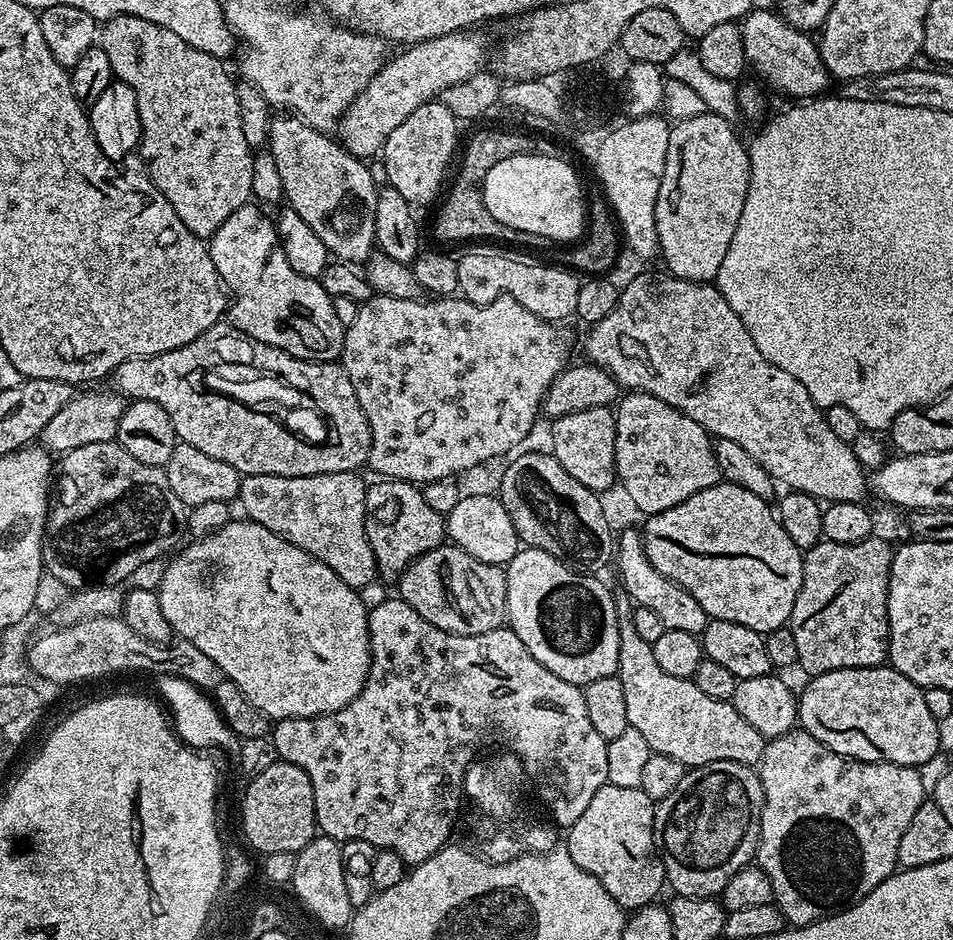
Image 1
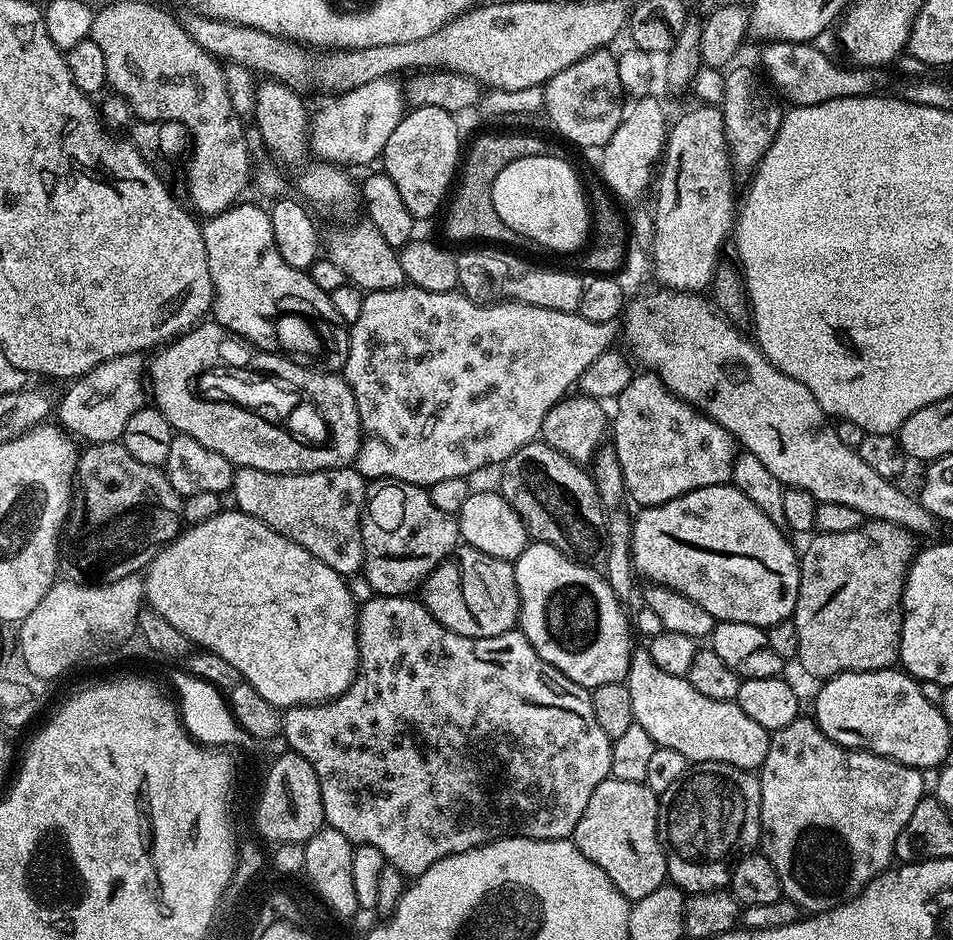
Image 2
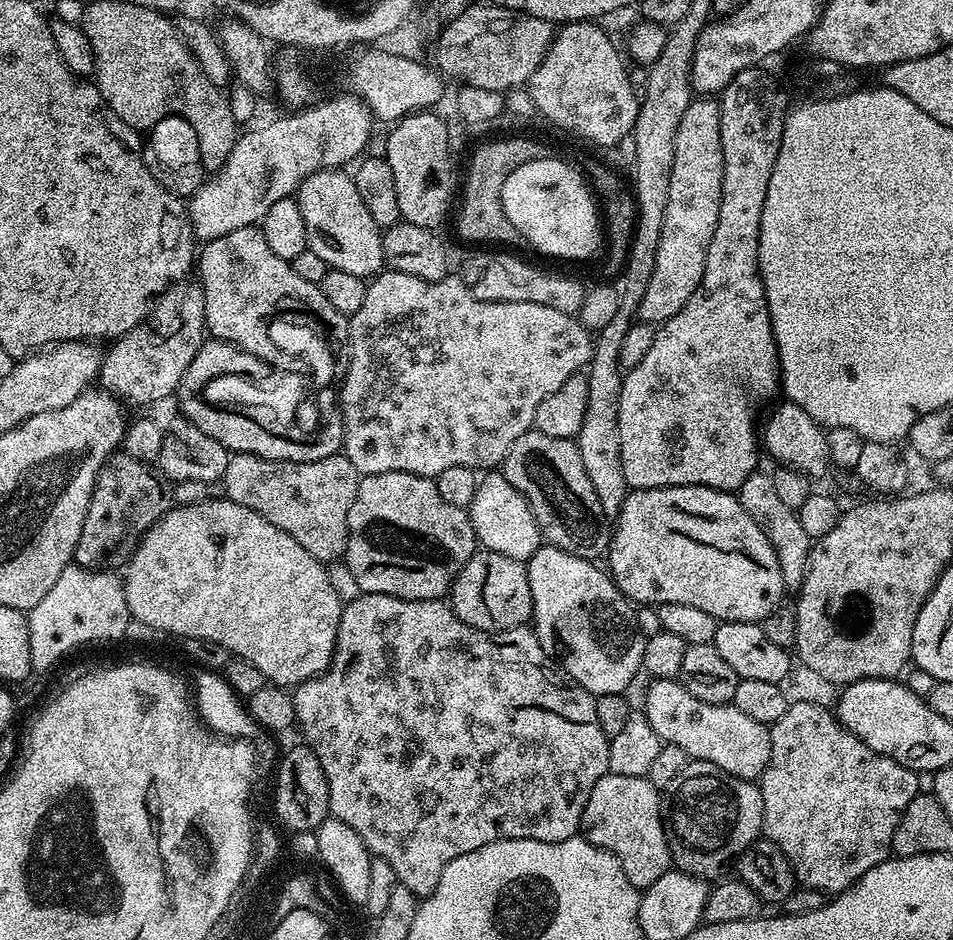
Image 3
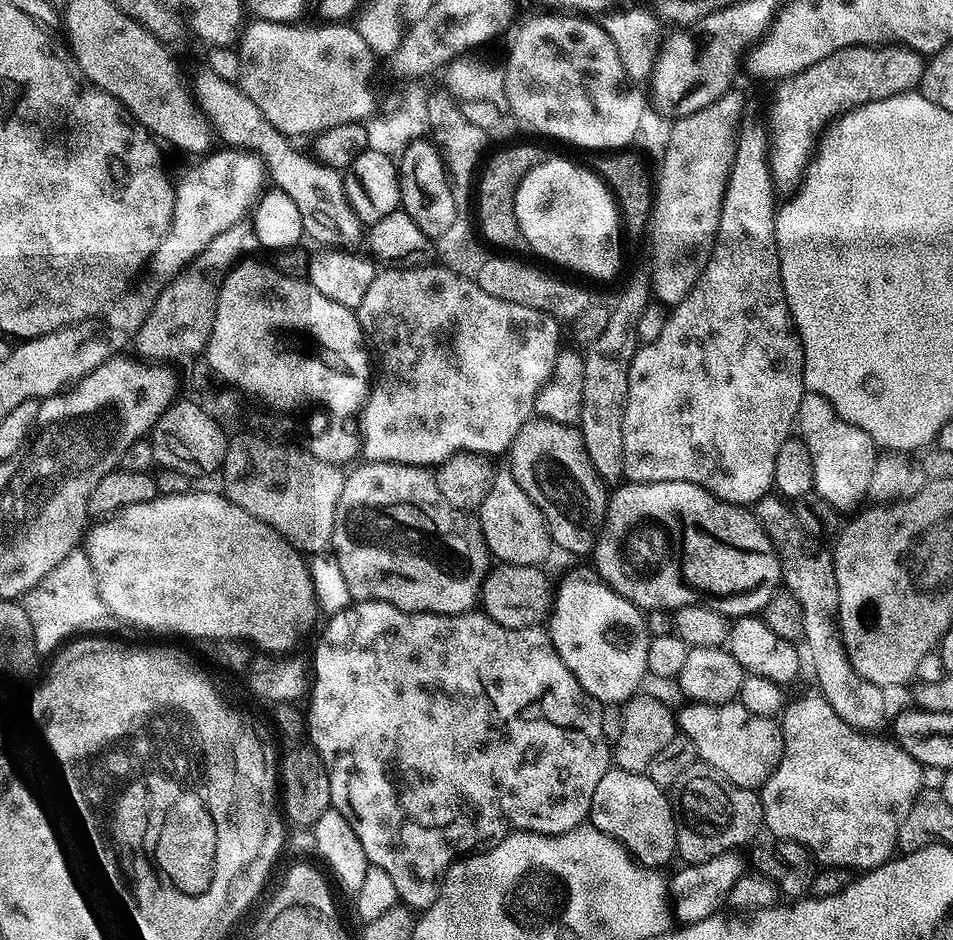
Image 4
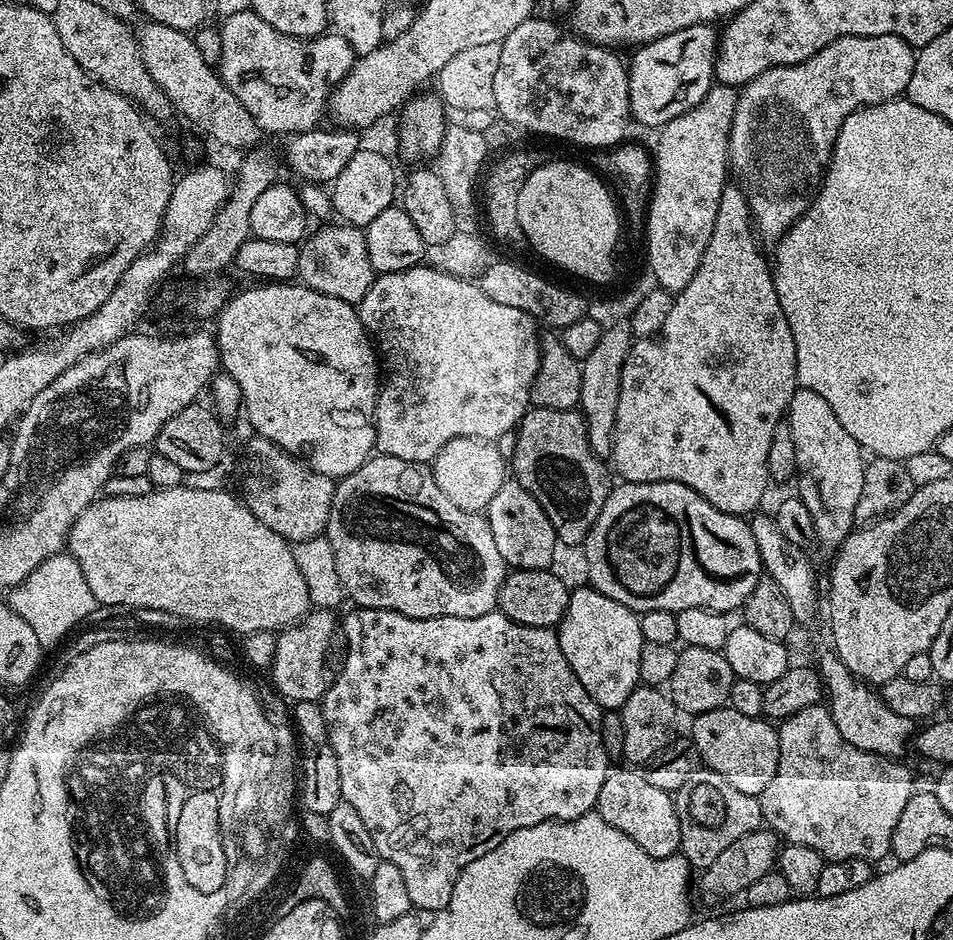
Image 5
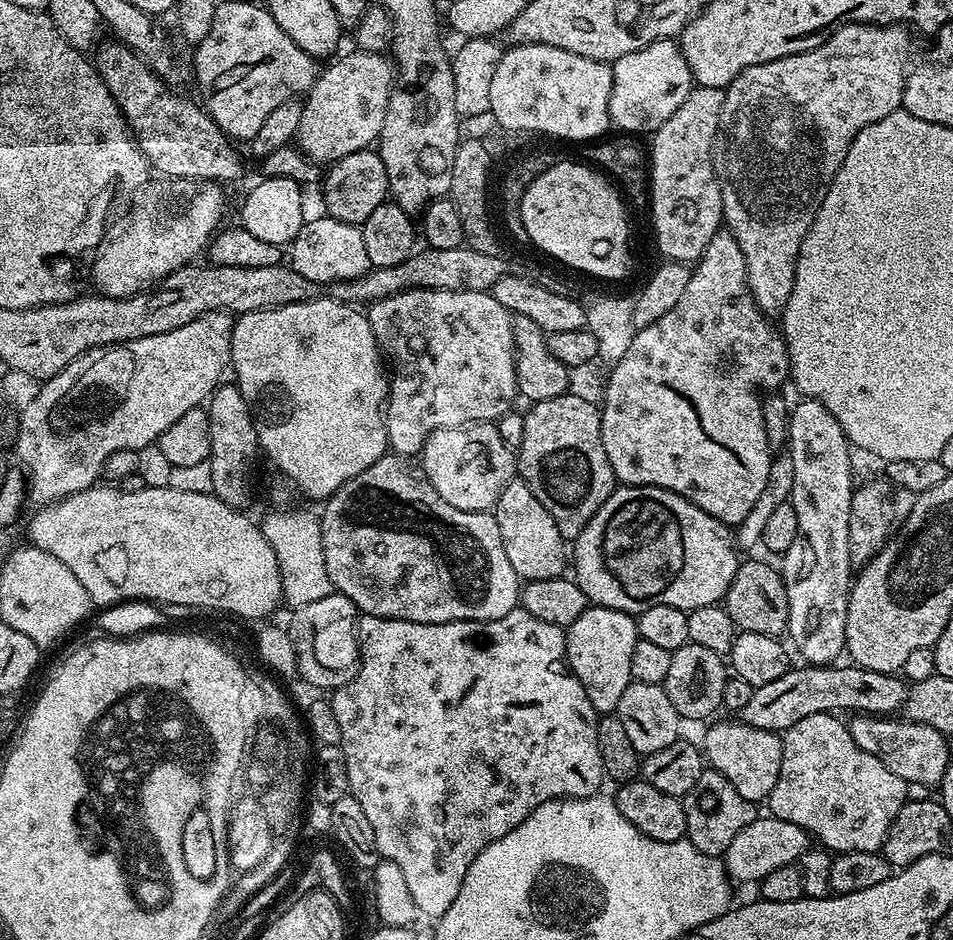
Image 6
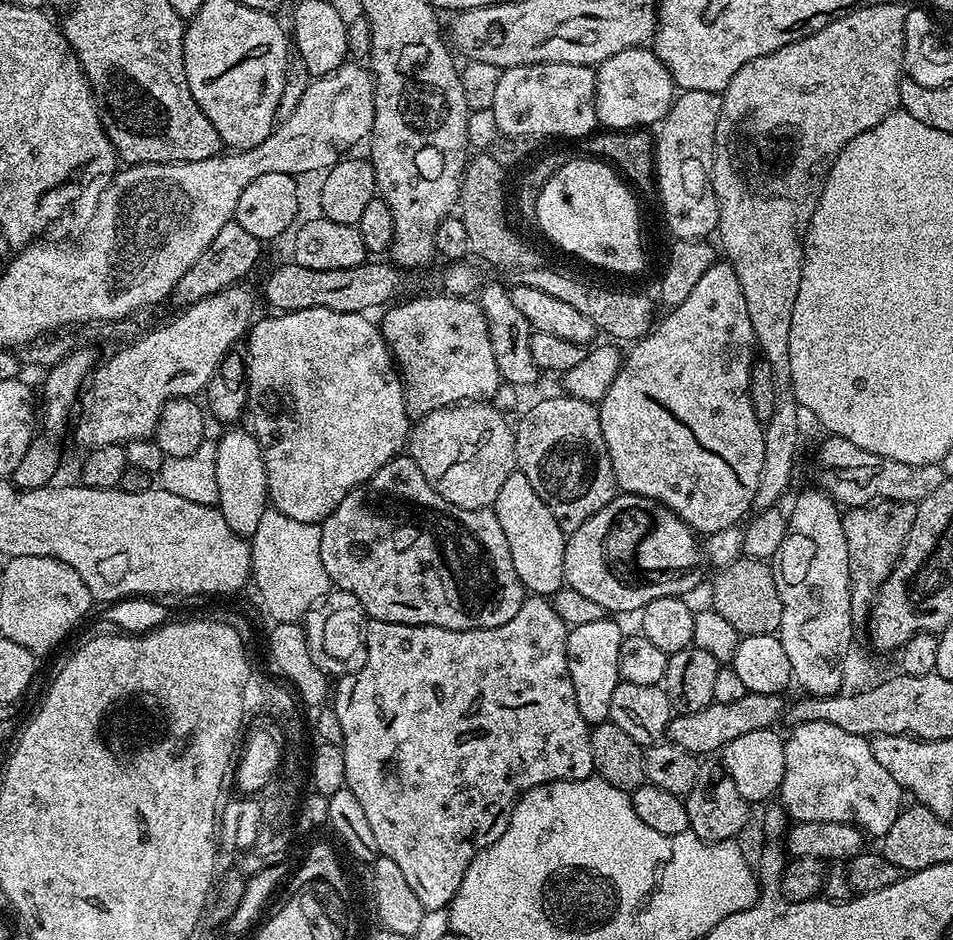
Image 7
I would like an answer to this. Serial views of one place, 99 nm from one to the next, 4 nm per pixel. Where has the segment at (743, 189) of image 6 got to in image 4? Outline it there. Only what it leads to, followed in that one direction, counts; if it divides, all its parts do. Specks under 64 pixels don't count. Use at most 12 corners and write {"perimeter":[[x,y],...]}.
{"perimeter":[[838,50],[775,85],[773,181],[797,181],[816,135],[907,93],[921,53]]}

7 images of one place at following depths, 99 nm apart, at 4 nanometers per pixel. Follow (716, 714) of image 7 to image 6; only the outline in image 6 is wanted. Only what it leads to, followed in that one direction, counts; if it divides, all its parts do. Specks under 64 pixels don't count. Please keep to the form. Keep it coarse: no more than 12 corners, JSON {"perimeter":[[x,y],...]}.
{"perimeter":[[789,667],[758,686],[739,719],[782,734],[810,714],[888,716],[899,675]]}

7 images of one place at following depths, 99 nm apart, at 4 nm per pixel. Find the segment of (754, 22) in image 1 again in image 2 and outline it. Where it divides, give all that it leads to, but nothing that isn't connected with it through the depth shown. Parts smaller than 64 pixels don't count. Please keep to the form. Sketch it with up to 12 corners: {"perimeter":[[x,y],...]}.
{"perimeter":[[768,42],[764,68],[789,105],[885,91],[880,66],[835,64],[815,43]]}

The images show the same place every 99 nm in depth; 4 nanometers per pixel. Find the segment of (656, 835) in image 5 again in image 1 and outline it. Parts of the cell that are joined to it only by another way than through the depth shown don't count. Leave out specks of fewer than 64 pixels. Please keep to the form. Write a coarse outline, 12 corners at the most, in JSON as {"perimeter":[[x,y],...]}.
{"perimeter":[[603,784],[566,850],[621,908],[665,887],[656,804]]}

